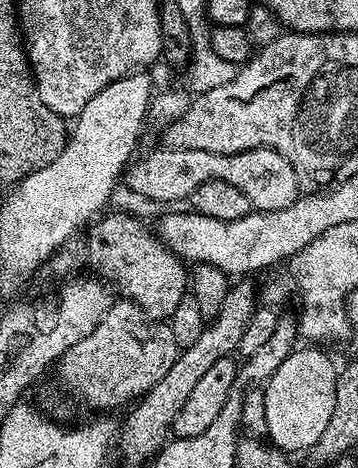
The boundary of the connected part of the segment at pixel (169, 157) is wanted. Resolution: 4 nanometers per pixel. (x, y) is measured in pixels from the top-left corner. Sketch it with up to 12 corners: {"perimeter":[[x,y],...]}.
{"perimeter":[[160,149],[123,175],[139,197],[184,203],[227,180],[253,210],[279,212],[303,193],[283,155]]}

